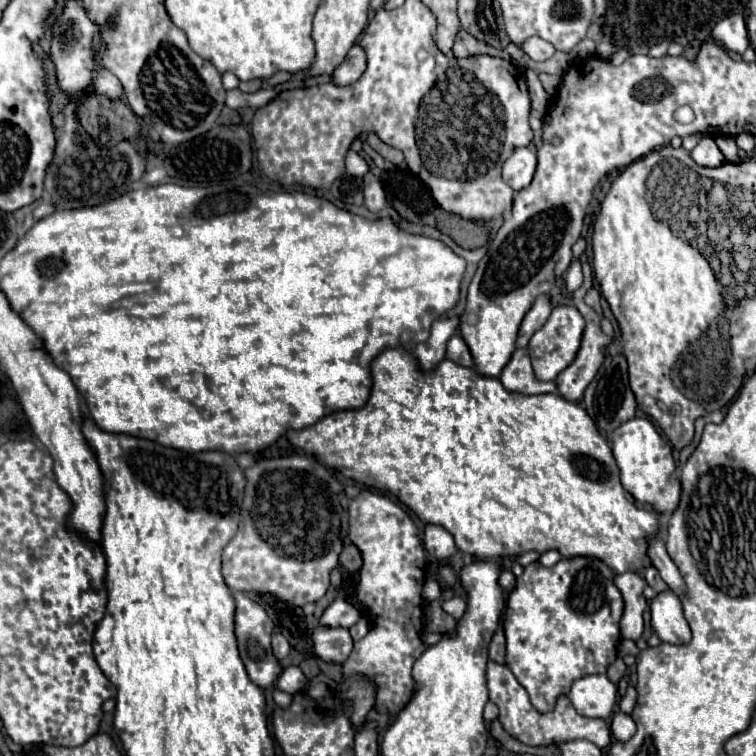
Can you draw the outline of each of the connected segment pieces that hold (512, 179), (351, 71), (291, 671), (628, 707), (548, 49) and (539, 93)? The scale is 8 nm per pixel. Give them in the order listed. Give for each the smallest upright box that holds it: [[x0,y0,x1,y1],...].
[[503,148,537,192],[331,44,367,86],[277,666,305,694],[619,686,637,714],[519,36,557,62],[525,70,549,114]]

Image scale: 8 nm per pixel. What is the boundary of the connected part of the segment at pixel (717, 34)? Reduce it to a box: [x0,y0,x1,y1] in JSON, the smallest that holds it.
[711,14,749,54]

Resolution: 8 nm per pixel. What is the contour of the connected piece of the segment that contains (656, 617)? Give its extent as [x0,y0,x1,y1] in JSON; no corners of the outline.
[651,590,691,644]

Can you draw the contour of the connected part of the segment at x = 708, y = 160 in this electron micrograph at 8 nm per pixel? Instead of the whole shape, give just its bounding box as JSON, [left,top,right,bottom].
[691,136,725,168]

